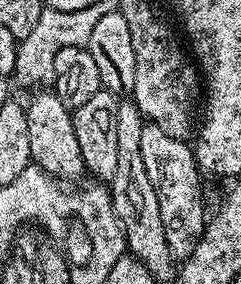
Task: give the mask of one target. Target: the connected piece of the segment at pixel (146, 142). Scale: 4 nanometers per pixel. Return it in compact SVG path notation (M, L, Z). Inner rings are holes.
M146 121L142 125L140 150L144 157L144 169L152 180L160 201L160 221L164 221L164 238L175 260L184 261L196 249L200 237L206 232L208 210L202 200L202 179L198 160L194 157L193 146L189 142L168 137L160 125Z

